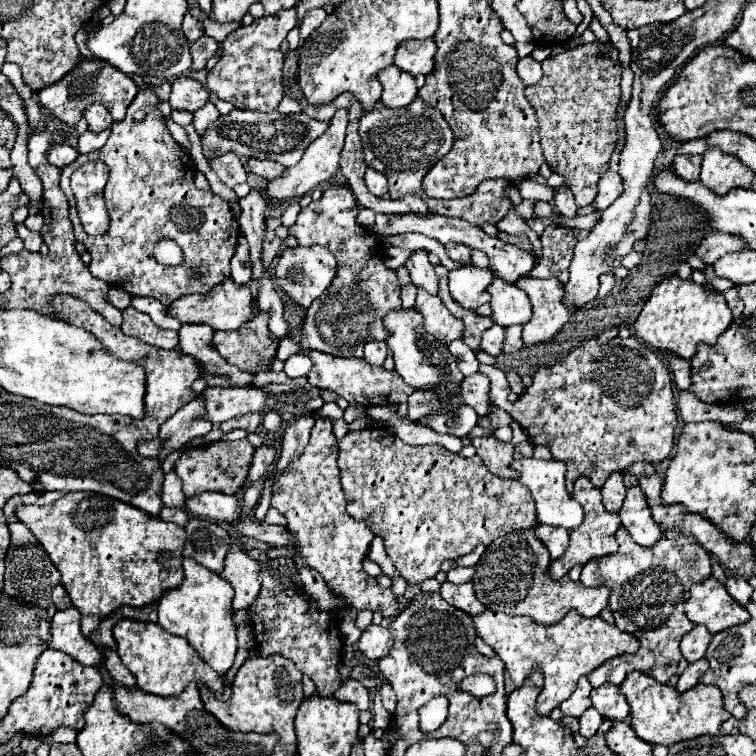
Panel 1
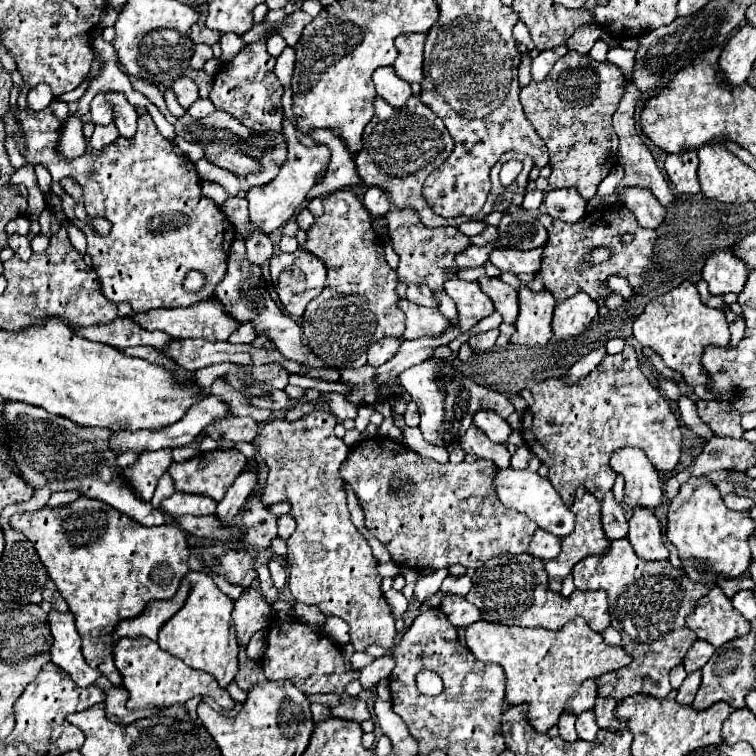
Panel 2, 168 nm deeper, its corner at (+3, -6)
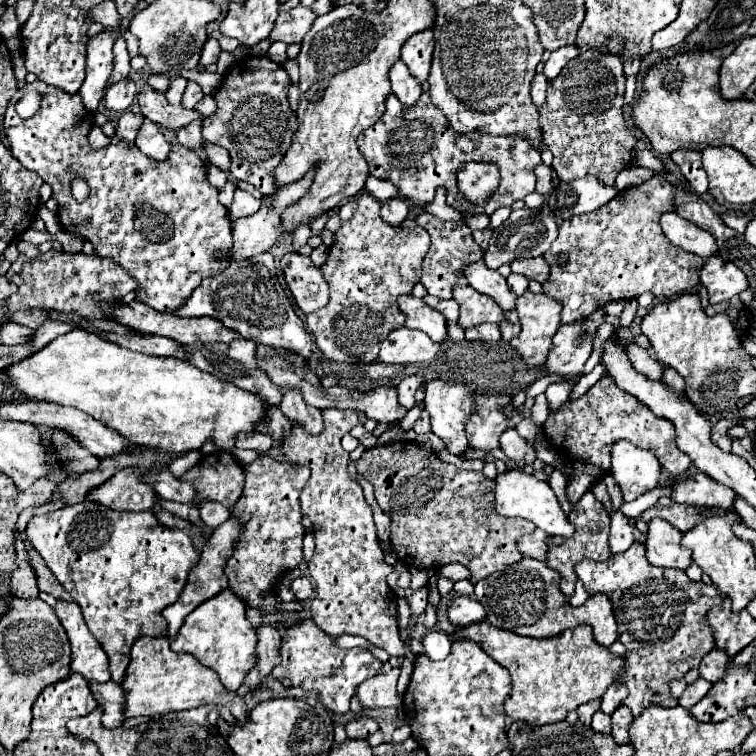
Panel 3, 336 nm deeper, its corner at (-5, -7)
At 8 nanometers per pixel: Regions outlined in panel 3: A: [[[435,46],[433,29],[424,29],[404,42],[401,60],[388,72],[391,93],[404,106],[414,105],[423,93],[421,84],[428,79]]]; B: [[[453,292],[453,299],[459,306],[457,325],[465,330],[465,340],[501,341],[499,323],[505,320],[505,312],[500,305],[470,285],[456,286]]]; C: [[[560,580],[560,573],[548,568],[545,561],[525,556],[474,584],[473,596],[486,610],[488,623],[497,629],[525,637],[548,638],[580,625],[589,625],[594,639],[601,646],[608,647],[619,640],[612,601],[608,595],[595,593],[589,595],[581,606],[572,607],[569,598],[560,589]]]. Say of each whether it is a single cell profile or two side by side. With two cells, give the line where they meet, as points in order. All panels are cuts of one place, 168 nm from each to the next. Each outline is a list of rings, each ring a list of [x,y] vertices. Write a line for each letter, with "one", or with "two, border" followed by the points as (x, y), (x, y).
A: two, border (401, 59), (408, 70), (421, 83)
B: two, border (498, 324), (482, 322), (465, 330)
C: one

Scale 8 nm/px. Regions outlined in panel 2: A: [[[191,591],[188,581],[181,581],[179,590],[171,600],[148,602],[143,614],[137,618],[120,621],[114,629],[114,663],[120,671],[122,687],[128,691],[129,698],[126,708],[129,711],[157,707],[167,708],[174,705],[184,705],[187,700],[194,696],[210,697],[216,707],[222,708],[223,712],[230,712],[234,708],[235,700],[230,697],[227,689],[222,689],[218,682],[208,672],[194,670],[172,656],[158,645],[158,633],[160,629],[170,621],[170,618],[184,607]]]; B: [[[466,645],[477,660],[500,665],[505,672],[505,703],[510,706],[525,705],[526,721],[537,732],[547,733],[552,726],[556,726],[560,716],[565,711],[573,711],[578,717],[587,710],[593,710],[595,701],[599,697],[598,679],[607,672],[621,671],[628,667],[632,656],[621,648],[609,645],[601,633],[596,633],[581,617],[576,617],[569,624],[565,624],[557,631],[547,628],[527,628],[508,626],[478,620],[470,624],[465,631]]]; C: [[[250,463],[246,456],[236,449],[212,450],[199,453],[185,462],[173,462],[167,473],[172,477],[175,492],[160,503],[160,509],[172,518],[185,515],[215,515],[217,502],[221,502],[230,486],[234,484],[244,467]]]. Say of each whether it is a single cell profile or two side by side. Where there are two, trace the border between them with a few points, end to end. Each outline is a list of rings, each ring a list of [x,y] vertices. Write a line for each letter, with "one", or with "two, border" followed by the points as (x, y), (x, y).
A: two, border (117, 636), (131, 635), (136, 637), (143, 635), (156, 641)
B: two, border (597, 679), (588, 678), (585, 680), (566, 703), (564, 706), (565, 710)
C: two, border (175, 491), (207, 495), (216, 503)

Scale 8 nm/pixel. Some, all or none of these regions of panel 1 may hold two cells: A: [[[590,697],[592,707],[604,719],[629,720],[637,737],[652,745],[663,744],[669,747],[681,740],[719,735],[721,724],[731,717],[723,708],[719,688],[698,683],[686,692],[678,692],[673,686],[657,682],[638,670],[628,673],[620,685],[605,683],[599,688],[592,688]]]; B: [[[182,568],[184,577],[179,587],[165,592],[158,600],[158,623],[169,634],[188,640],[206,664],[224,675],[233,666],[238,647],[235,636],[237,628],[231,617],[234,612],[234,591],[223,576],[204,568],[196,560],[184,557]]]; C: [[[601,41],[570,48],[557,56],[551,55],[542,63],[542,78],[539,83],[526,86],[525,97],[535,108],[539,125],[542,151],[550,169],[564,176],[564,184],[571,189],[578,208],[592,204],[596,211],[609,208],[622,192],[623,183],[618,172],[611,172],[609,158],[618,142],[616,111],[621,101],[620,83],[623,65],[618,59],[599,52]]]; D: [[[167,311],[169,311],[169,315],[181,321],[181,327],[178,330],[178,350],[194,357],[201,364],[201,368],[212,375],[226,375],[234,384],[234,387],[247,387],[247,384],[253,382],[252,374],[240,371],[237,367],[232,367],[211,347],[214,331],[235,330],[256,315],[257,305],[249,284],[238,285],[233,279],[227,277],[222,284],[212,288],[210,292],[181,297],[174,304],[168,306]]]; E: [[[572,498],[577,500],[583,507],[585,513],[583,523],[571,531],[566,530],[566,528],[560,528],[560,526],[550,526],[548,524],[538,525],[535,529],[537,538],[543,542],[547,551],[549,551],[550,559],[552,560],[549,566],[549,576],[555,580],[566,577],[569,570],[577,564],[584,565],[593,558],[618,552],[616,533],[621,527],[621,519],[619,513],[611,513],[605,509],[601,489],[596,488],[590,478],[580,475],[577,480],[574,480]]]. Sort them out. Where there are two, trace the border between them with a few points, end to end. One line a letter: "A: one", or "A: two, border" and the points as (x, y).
A: two, border (620, 685), (619, 689), (626, 699), (629, 709), (629, 719)
B: one
C: two, border (607, 170), (599, 177), (595, 185), (595, 195), (591, 203)
D: two, border (181, 325), (184, 323), (205, 323), (213, 331)
E: two, border (570, 531), (567, 547), (561, 555), (552, 561)

